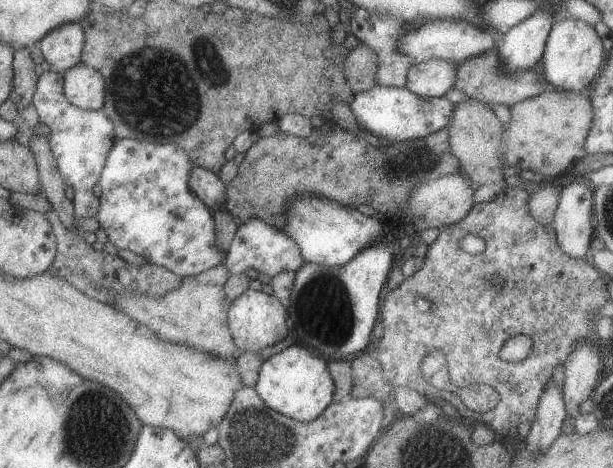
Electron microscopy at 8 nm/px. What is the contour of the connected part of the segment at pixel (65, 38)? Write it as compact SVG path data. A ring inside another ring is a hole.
M72 22L59 25L48 32L39 41L39 48L51 66L50 69L66 73L70 68L82 63L84 43L86 43L86 33L82 25Z

